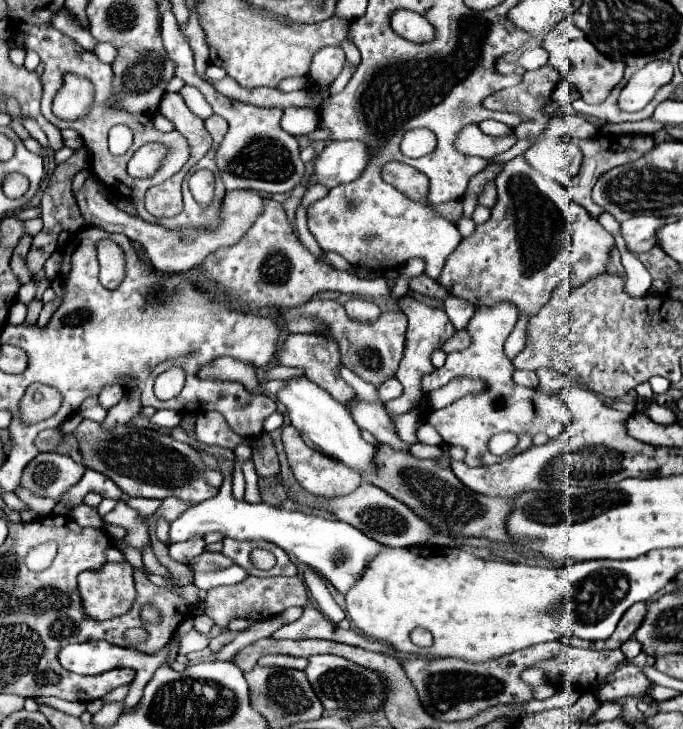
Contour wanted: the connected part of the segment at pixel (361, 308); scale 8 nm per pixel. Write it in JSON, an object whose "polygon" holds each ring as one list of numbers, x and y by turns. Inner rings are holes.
{"polygon":[[354,296,354,298,350,298,344,304,344,308,346,308,348,316,352,320,356,320,356,322,372,322,372,320,376,320,380,316,380,308,372,300,368,300,368,298]]}

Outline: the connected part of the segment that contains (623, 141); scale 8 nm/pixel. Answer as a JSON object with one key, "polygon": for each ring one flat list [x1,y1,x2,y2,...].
{"polygon":[[638,134,638,136,596,136,596,138,590,138,590,140,576,140,576,146,582,150,582,166,580,166,580,172,576,174,576,178,570,180,568,192,570,192,572,200,582,204,596,218,602,212,602,208,598,208,592,202,590,192,592,192,592,186,596,184,598,176,602,172,614,168,614,166,620,166,620,164,626,164,626,162,632,162,632,160,640,158,646,150,654,148,654,138,648,136,648,134]]}

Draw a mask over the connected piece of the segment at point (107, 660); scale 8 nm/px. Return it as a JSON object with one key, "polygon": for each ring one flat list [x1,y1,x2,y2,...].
{"polygon":[[90,640,90,642,82,642,82,644,70,644,70,646,64,646,60,650,60,664,70,670,70,672,76,672,80,675,98,675,106,671,128,667,132,668,136,672,136,678,132,682,132,688,124,700,124,710,132,708,140,696,142,696,142,690,146,686,146,682,152,678,152,674,162,666,162,664,168,664,170,660,170,644,166,644,162,650,154,652,154,654,144,654,144,652,138,652,134,648,120,648,120,646,114,646,110,642,104,642,104,640]]}

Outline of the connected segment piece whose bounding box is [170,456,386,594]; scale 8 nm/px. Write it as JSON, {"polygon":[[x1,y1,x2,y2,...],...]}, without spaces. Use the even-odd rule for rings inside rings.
{"polygon":[[214,456,218,460,220,472,224,476,224,482,220,486,220,492,212,500,204,500,184,512,178,520,170,522,170,542,182,542,192,538,194,534,204,536,208,532,222,532,224,536,236,538,236,540,268,540,280,546,286,552,292,552,300,562,308,564,314,568,320,576,330,580,334,588,342,594,348,592,348,588,358,580,358,576,364,574,364,566,380,554,386,546,378,544,376,540,364,536,358,528,340,522,340,520,326,520,322,516,314,514,304,514,304,512,292,512,284,508,274,508,264,502,260,504,248,504,248,502,238,502,232,498,232,488,230,488,230,476,232,476,232,466,234,462]]}

